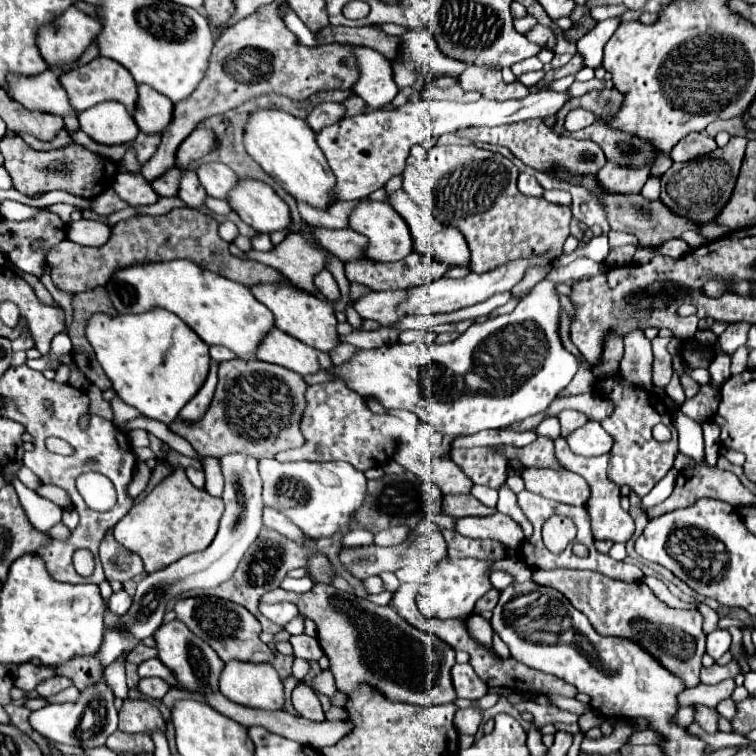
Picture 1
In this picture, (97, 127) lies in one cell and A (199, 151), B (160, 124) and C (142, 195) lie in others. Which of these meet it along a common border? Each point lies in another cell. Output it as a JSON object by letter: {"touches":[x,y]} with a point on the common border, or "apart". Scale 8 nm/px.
{"A":"apart","B":{"touches":[135,123]},"C":"apart"}

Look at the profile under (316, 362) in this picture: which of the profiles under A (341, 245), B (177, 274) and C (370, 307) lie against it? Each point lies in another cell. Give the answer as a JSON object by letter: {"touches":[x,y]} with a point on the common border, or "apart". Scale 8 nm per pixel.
{"A":"apart","B":{"touches":[262,341]},"C":"apart"}

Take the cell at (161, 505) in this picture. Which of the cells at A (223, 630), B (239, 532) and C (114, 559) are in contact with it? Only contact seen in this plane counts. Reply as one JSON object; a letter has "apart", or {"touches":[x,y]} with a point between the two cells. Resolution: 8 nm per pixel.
{"A":"apart","B":{"touches":[197,551]},"C":{"touches":[129,550]}}

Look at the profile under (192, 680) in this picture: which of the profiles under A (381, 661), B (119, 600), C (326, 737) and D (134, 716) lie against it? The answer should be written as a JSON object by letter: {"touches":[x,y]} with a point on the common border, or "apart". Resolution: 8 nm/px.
{"A":"apart","B":"apart","C":{"touches":[210,693]},"D":"apart"}

